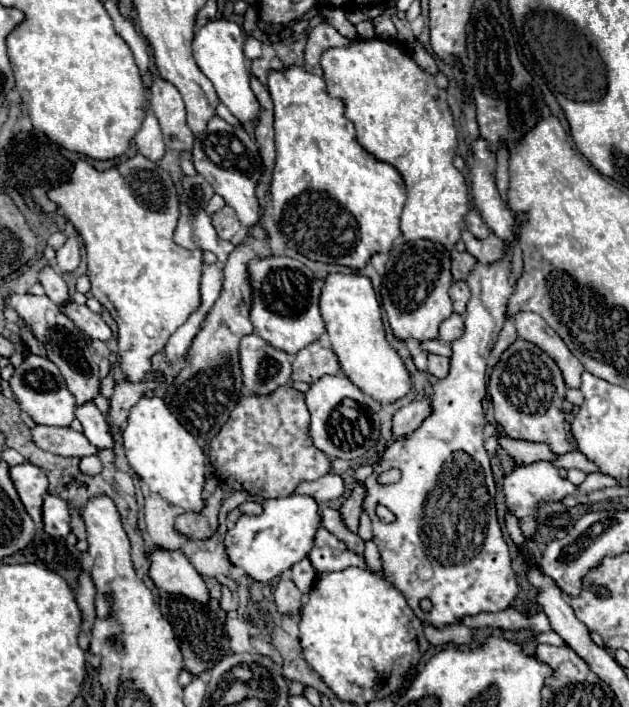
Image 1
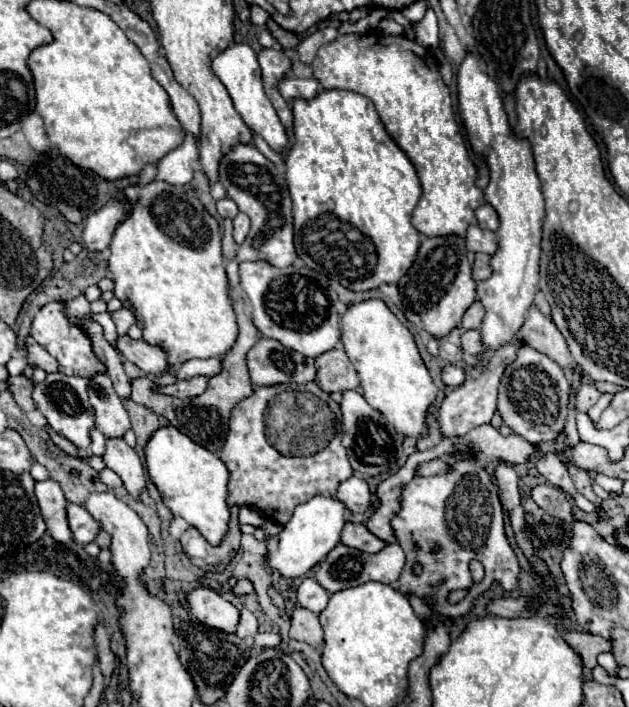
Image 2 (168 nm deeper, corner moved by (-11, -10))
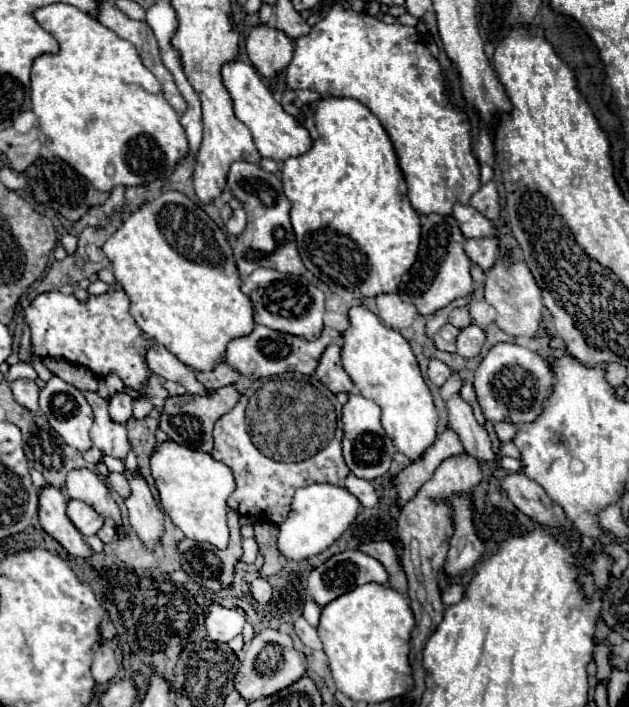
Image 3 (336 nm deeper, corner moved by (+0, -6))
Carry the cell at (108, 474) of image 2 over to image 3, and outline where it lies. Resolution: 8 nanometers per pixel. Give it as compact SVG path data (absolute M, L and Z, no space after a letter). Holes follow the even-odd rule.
M110 472L110 474L106 476L106 480L108 480L108 484L110 484L122 498L126 498L126 496L130 494L130 486L128 486L128 482L126 482L126 478L124 478L122 474Z

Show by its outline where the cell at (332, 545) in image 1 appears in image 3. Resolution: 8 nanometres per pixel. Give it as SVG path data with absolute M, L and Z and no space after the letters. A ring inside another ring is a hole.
M344 550L340 554L334 554L322 566L318 566L310 572L310 576L308 576L308 596L312 596L312 600L316 600L318 606L326 606L328 602L338 598L340 594L346 594L346 592L350 592L356 586L366 584L366 582L386 584L388 572L384 572L384 566L368 554L364 554L360 550Z

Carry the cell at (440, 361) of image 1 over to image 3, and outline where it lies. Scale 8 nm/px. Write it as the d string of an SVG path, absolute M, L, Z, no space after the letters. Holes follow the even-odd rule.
M430 360L430 366L428 366L428 378L430 378L430 382L434 382L436 386L442 386L448 380L450 374L452 374L452 370L444 362Z

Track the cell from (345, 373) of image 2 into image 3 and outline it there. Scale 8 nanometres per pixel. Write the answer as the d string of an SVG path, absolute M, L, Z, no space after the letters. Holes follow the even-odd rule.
M332 342L320 356L320 362L316 366L316 378L334 394L338 392L352 392L354 384L348 378L348 374L342 368L340 360L340 344Z

